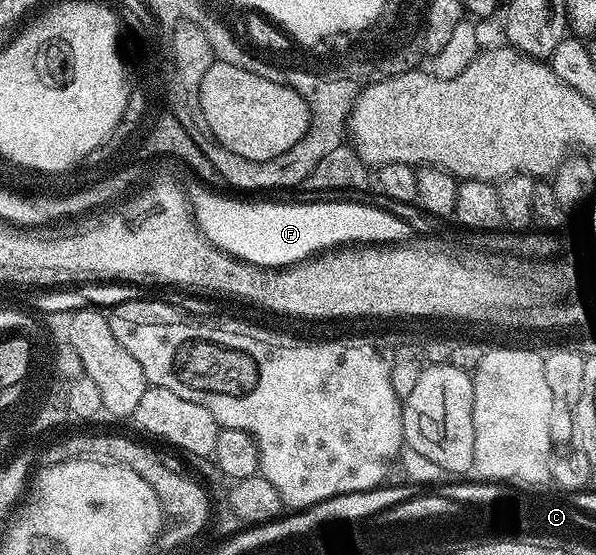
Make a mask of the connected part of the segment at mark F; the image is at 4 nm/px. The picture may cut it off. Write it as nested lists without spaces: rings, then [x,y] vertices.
[[[197,187],[197,195],[189,195],[195,222],[218,249],[254,265],[286,267],[344,245],[398,245],[410,242],[413,237],[409,223],[387,209],[365,202],[320,199],[282,205],[279,201],[238,201],[221,194]]]

